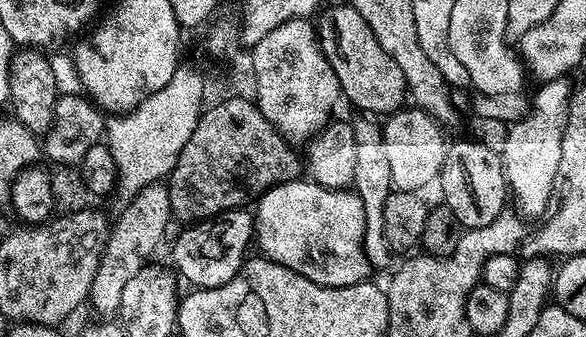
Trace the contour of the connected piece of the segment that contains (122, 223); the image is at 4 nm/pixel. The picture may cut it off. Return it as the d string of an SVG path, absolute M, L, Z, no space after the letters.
M161 181L145 186L124 207L110 226L108 241L105 242L103 257L100 258L90 291L90 305L97 312L105 314L102 315L105 317L120 310L124 286L135 277L139 269L146 266L147 257L158 247L172 220L167 185Z

